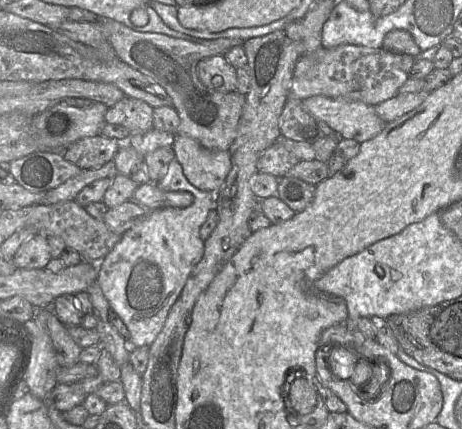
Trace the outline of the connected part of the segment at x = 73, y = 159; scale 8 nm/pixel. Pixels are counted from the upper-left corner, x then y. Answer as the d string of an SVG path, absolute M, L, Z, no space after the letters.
M97 134L85 137L63 150L63 157L82 170L98 168L114 160L120 148L120 140Z

